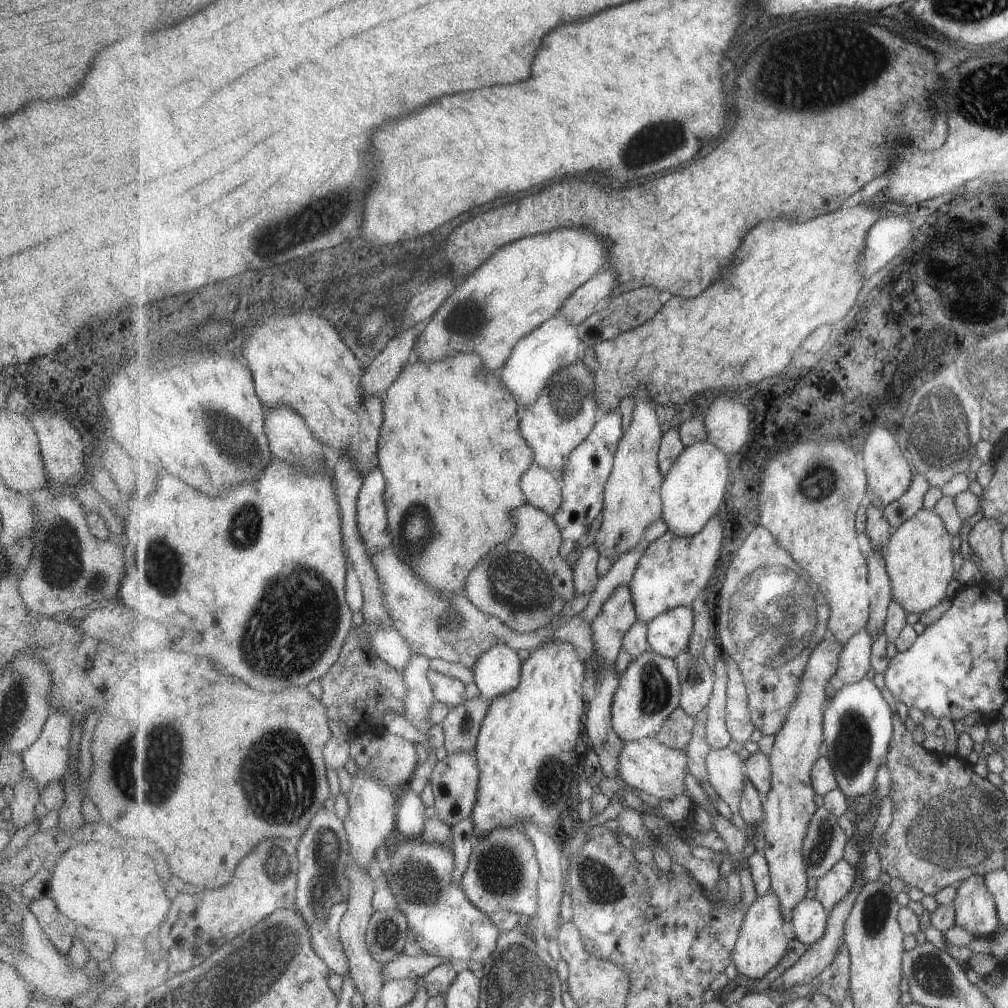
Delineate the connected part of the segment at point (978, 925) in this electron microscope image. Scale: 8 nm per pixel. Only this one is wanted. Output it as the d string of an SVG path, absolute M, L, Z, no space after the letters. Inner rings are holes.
M971 875L962 881L951 905L954 907L954 924L967 932L985 938L1000 927L997 906L981 875Z

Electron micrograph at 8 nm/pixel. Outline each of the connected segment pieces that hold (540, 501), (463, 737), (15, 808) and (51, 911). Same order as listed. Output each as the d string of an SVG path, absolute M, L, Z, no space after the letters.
M534 462L522 476L521 486L531 505L546 510L555 518L563 502L563 482L558 473L547 470Z
M482 695L470 698L458 707L452 707L442 722L445 734L444 748L447 755L471 753L476 750L483 721L490 709L490 702Z
M22 774L17 784L12 786L13 799L8 804L11 812L9 825L14 830L22 829L34 820L33 806L40 800L36 786Z
M46 893L27 905L30 913L36 918L41 930L51 941L55 950L62 955L66 955L71 946L71 937L80 927L72 920L65 918Z

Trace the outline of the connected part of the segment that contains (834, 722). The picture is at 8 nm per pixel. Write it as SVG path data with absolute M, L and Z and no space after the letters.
M864 678L862 681L845 685L831 700L827 702L824 718L824 742L828 746L828 759L836 772L838 786L849 799L865 797L873 792L877 770L881 764L886 764L894 737L894 713L889 702L883 698L881 690L872 680Z

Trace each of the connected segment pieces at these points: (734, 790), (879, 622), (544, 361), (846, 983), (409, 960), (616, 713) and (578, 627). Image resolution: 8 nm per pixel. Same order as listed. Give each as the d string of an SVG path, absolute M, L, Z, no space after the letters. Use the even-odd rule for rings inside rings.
M729 748L711 749L707 764L709 782L725 798L733 812L740 814L741 799L746 787L746 761Z
M872 550L868 555L868 583L871 595L870 621L866 628L876 641L883 633L888 617L888 608L893 599L891 575L886 569L885 555L882 551Z
M555 315L544 325L517 342L510 359L507 360L500 374L500 380L502 385L511 394L514 394L520 411L533 406L538 401L542 391L548 386L558 370L573 365L581 358L582 355L579 352L581 341L577 325L571 323L570 319L563 315Z
M843 944L834 961L809 984L796 986L784 994L789 998L804 997L815 993L827 995L836 1005L840 1005L847 991L850 991L852 956Z
M427 952L418 953L415 956L409 956L401 953L396 959L384 966L382 973L385 980L393 979L413 979L423 980L426 974L437 968L439 965L447 962L443 957L432 955Z
M649 649L620 676L612 704L612 728L624 742L655 737L671 714L681 706L682 680L676 660Z
M580 614L573 616L568 622L559 627L551 636L552 640L559 639L575 645L581 657L589 660L594 653L592 623L587 623Z

